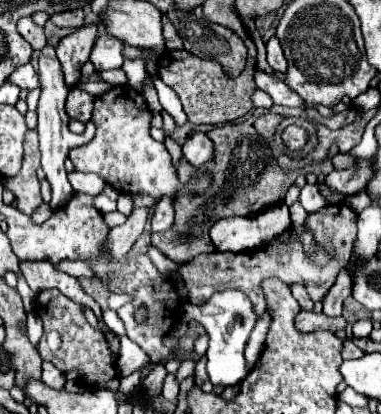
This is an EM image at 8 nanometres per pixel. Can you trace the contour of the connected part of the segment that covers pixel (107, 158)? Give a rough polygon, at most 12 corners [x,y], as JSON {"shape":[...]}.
{"shape":[[140,92],[94,102],[96,136],[70,152],[124,194],[204,194],[212,174],[182,184],[150,136]]}

